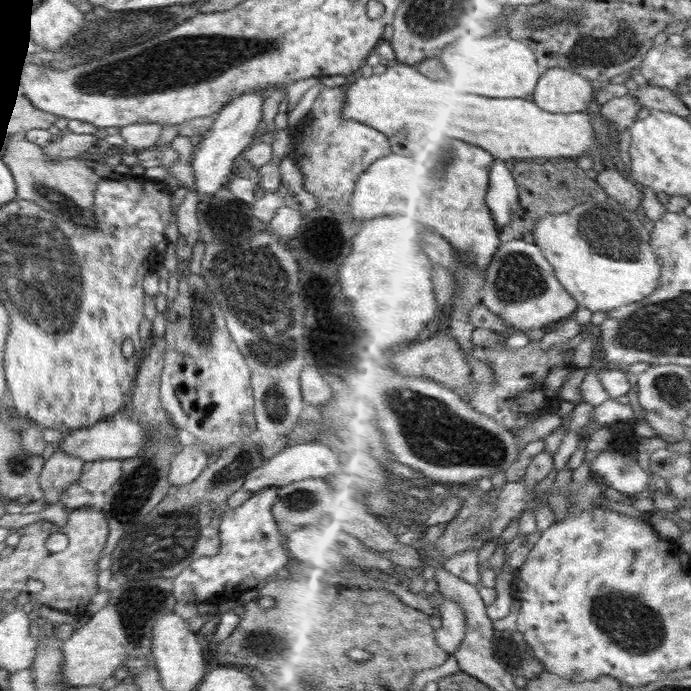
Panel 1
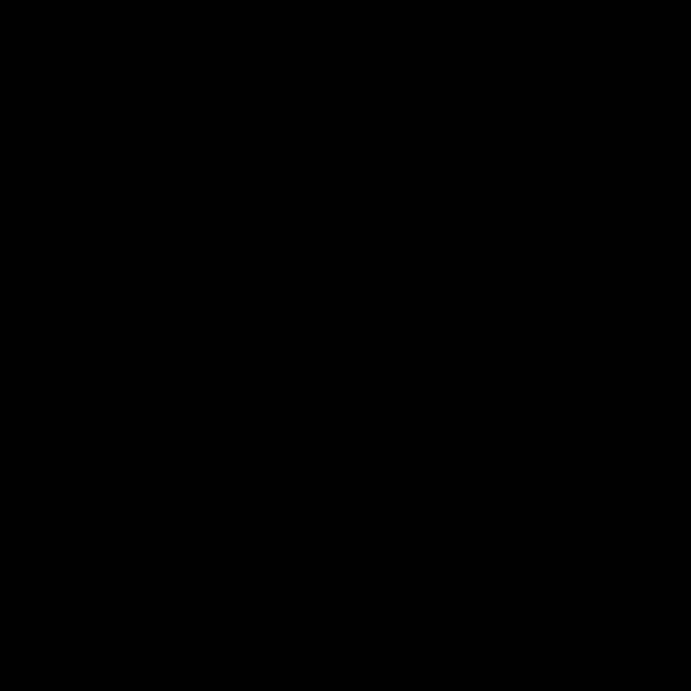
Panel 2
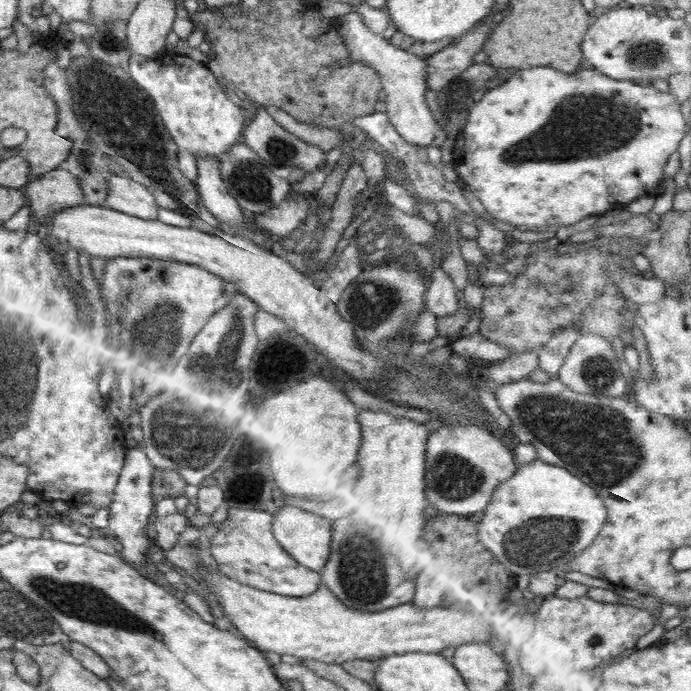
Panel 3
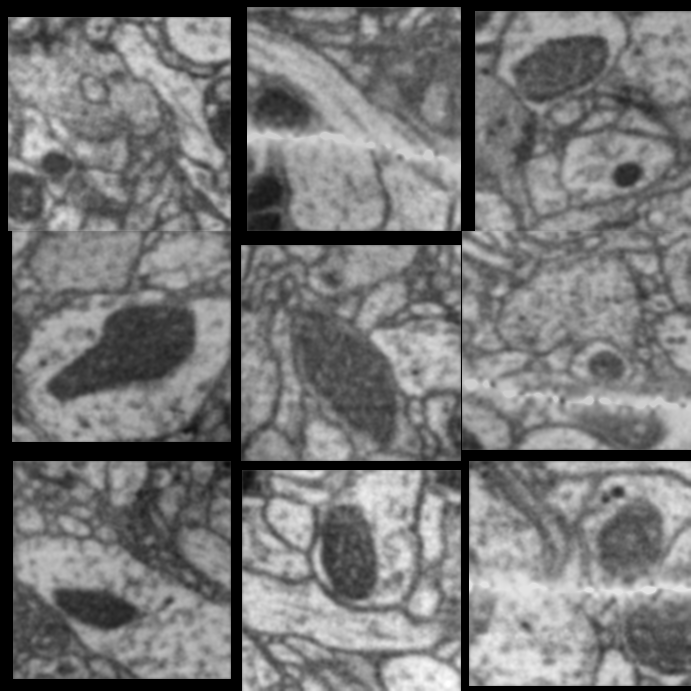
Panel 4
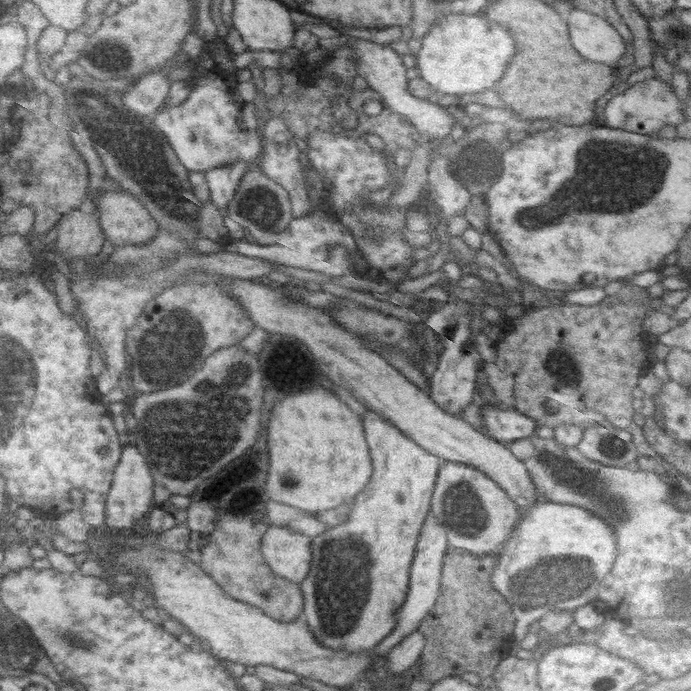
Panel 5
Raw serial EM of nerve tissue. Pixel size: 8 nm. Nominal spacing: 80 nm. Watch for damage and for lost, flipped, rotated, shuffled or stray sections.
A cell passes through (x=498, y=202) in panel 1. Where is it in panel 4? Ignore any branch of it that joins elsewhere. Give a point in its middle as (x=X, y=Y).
(x=427, y=598)

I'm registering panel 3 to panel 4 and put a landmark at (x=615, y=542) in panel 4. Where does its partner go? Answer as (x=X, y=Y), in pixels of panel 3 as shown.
(x=142, y=329)

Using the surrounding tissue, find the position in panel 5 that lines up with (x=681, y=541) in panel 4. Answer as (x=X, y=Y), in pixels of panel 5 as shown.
(x=216, y=356)

